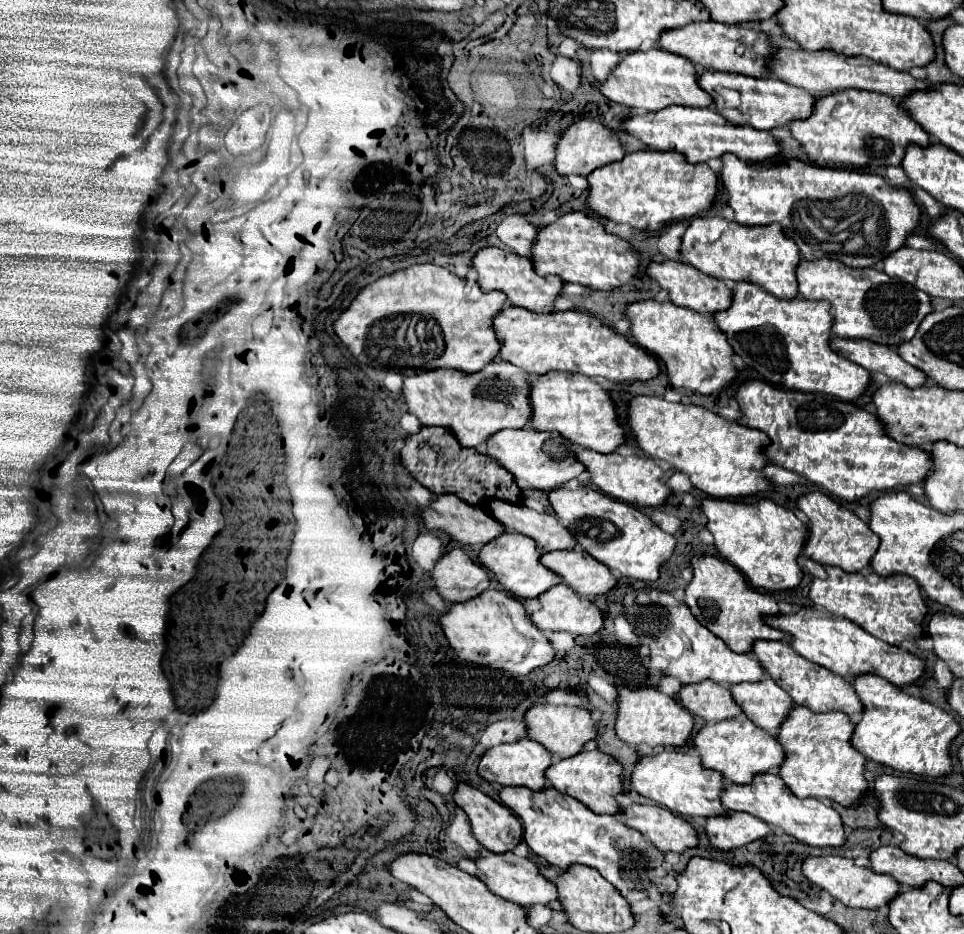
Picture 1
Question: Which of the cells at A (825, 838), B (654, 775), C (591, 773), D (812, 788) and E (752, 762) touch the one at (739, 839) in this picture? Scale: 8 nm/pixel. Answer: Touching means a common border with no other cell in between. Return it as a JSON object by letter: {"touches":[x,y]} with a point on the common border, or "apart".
{"A":{"touches":[755,817]},"B":{"touches":[717,815]},"C":"apart","D":"apart","E":"apart"}

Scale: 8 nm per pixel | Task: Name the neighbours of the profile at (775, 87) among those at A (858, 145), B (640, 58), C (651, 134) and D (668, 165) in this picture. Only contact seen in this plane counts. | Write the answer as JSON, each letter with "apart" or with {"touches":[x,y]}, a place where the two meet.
{"A":{"touches":[805,116]},"B":{"touches":[703,89]},"C":{"touches":[736,123]},"D":"apart"}

